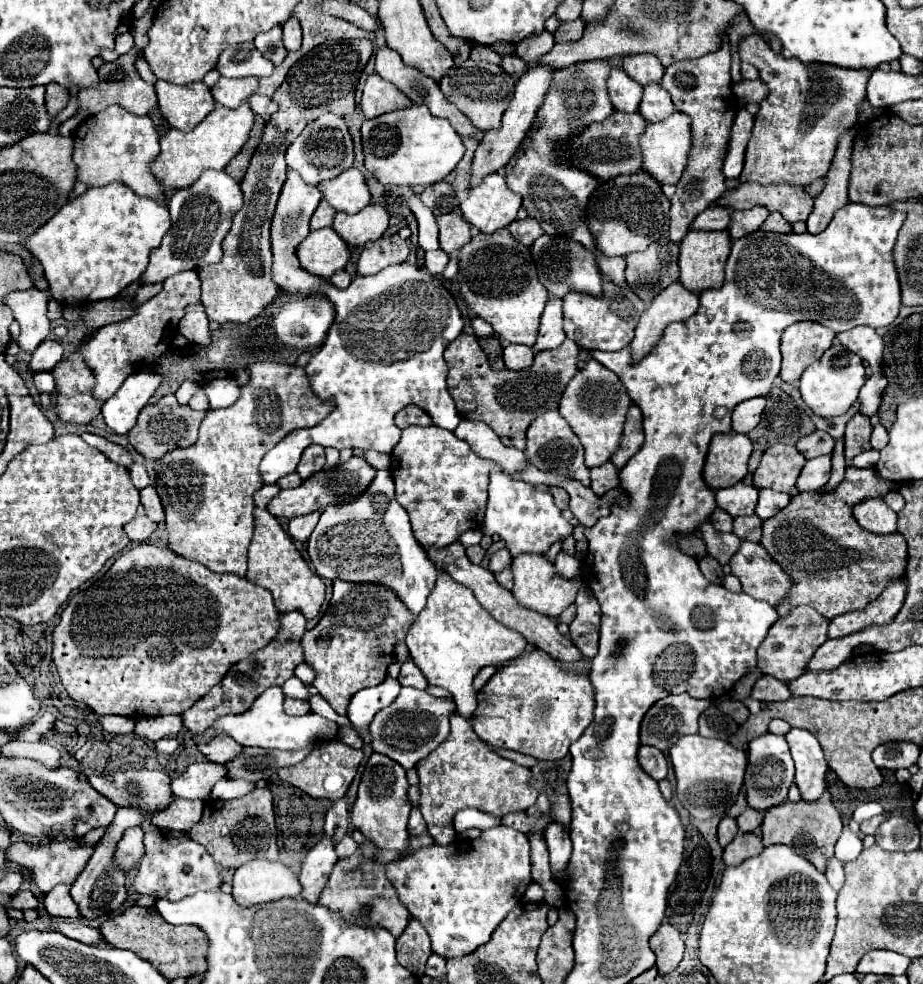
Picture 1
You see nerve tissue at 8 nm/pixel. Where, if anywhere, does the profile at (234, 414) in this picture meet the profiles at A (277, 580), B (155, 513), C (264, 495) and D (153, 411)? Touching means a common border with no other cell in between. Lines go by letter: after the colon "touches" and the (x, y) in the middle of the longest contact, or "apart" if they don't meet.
A: touches (250, 540)
B: touches (161, 503)
C: touches (255, 491)
D: touches (189, 445)

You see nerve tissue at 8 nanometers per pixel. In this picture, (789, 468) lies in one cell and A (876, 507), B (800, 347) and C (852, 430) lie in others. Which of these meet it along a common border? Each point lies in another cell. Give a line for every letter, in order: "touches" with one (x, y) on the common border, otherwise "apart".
A: apart
B: apart
C: apart

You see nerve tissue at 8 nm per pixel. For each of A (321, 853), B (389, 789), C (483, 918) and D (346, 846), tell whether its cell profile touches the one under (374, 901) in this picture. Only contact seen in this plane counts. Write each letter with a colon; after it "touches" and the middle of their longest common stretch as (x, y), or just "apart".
A: touches (327, 881)
B: touches (373, 842)
C: touches (396, 891)
D: touches (350, 854)

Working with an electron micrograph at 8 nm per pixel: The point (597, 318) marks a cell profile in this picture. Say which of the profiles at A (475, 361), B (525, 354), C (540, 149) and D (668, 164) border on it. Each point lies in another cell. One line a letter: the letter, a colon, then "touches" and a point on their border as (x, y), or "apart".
A: touches (574, 342)
B: apart
C: touches (614, 283)
D: apart

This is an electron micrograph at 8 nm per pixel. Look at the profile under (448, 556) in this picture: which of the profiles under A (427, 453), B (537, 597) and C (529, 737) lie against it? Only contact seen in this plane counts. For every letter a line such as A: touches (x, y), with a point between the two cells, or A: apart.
A: touches (442, 548)
B: touches (530, 609)
C: touches (554, 656)

